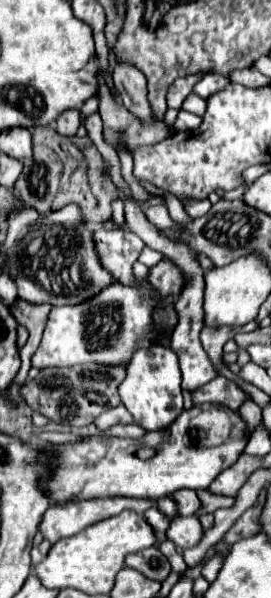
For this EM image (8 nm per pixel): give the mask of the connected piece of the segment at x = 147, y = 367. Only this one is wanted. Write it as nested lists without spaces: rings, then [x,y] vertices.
[[[152,346],[138,350],[126,368],[126,380],[120,384],[122,404],[134,416],[134,424],[142,426],[146,432],[168,428],[184,410],[180,382],[182,374],[178,368],[178,358],[170,346]]]

